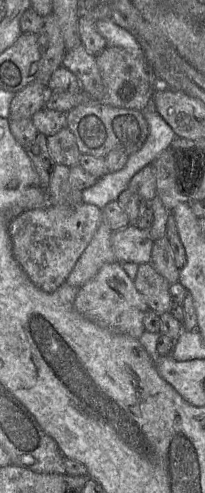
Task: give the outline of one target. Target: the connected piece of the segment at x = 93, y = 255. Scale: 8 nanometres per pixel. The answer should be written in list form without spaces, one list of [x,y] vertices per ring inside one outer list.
[[[103,220],[65,281],[68,285],[81,288],[105,264],[117,261],[111,244],[112,233],[110,226]]]

